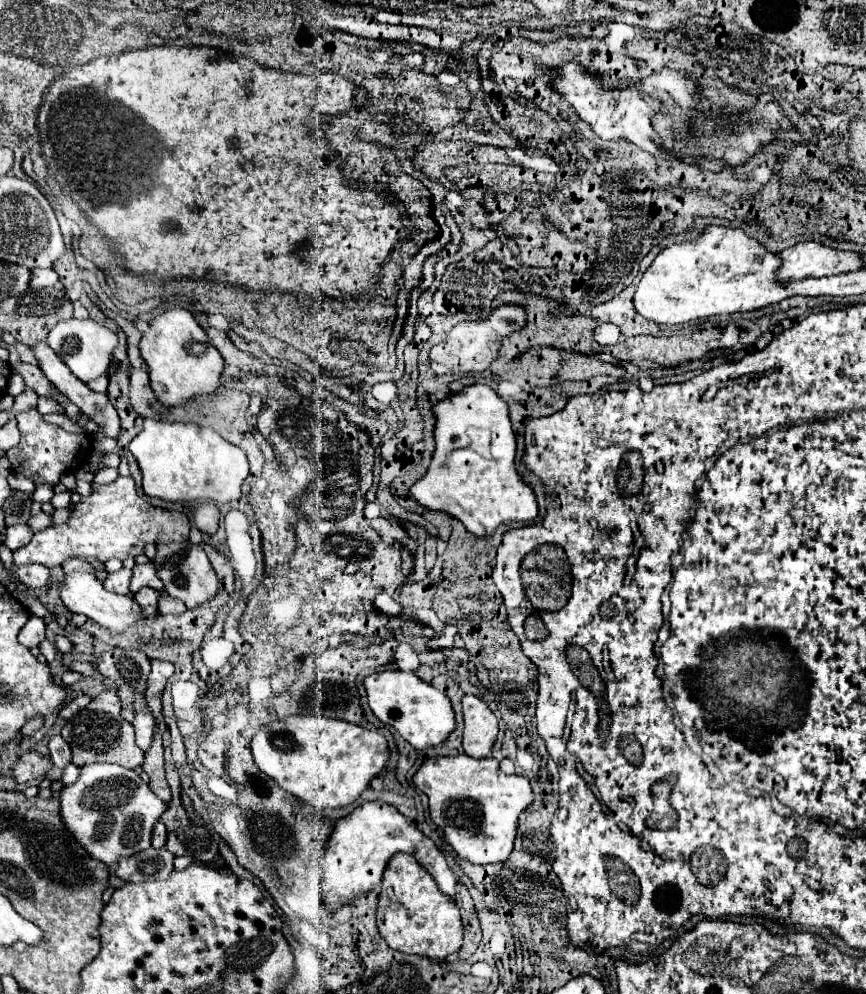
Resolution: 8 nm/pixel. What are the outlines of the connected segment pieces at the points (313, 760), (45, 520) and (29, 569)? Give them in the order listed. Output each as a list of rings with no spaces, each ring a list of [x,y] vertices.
[[[295,714],[265,724],[251,738],[251,752],[255,764],[281,788],[319,810],[347,806],[357,800],[389,760],[389,746],[383,734],[347,720],[311,714]]]
[[[40,512],[35,516],[31,516],[28,520],[29,528],[33,530],[33,533],[44,530],[51,525],[51,515],[47,515],[44,512]]]
[[[13,564],[13,570],[11,570],[19,582],[23,582],[25,586],[33,588],[33,590],[41,590],[47,586],[47,580],[49,580],[49,570],[41,564],[25,564],[25,566],[17,566]]]

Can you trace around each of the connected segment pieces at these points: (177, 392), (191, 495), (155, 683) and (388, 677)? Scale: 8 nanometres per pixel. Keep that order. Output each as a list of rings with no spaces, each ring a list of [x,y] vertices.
[[[169,308],[159,314],[139,344],[141,356],[147,362],[151,388],[161,404],[179,406],[199,394],[209,394],[219,386],[223,358],[209,342],[203,328],[195,322],[193,314],[183,308]]]
[[[143,418],[143,430],[133,438],[129,450],[139,462],[143,474],[143,492],[147,496],[171,500],[171,502],[233,502],[241,498],[241,484],[249,476],[249,462],[241,448],[221,438],[213,428],[203,428],[195,422],[159,422],[153,418]]]
[[[151,660],[151,674],[147,680],[145,698],[149,706],[155,706],[161,702],[161,692],[165,688],[167,678],[173,674],[173,664],[165,660]]]
[[[401,670],[375,672],[371,676],[365,676],[363,686],[373,714],[383,724],[395,728],[415,750],[425,750],[441,744],[455,728],[455,714],[449,698],[431,684],[423,682],[413,672]]]

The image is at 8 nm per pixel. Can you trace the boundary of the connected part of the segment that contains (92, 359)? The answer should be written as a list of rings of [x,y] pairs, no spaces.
[[[87,318],[87,320],[63,320],[59,324],[55,324],[55,328],[49,332],[47,336],[49,346],[55,350],[55,354],[67,364],[67,368],[81,380],[81,382],[89,382],[97,376],[107,374],[109,364],[111,364],[111,354],[113,348],[117,346],[117,334],[111,332],[109,328],[105,328],[103,324]]]

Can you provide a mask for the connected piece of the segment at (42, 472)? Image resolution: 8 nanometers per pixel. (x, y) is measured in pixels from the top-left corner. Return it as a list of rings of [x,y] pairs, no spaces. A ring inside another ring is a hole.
[[[37,408],[19,412],[17,422],[21,430],[21,442],[19,446],[7,450],[7,458],[11,462],[13,472],[21,472],[35,484],[57,484],[61,474],[73,472],[87,464],[93,448],[89,434],[69,434],[61,426],[45,422]]]

